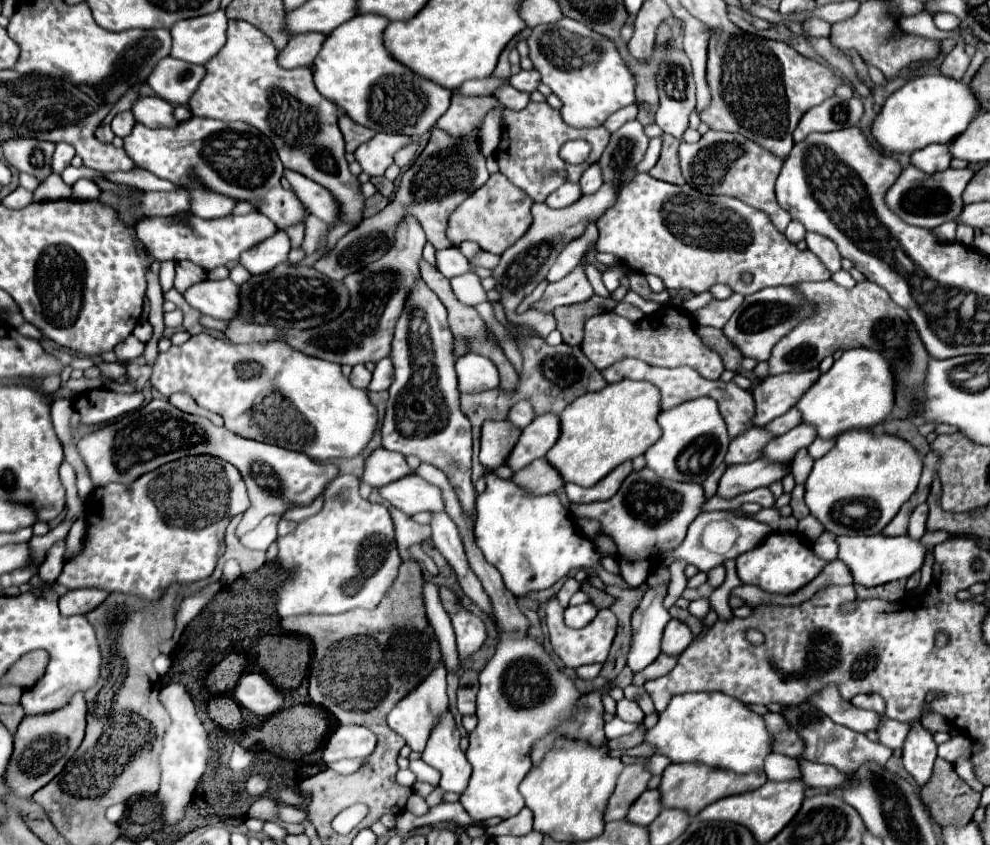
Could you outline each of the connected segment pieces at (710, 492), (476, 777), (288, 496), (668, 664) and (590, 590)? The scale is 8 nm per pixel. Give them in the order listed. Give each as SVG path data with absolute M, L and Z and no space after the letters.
M726 465L718 467L714 473L710 473L710 475L708 475L708 479L704 481L704 493L706 493L706 497L714 497L714 495L716 495L718 481L720 481L720 477L722 477L722 473L724 473L724 471L726 471Z
M496 625L496 631L498 631L496 653L480 673L480 691L476 699L478 725L468 735L470 747L466 751L466 757L472 765L472 777L470 777L468 789L460 795L460 803L464 805L464 809L470 813L474 821L486 821L490 817L508 819L508 817L514 817L524 807L524 797L520 795L518 785L532 769L530 753L534 743L544 735L548 735L550 731L554 731L558 725L570 721L582 697L572 677L560 671L560 667L552 661L550 653L546 653L544 647L534 637L520 631L510 631L510 633L502 631L498 625Z
M152 399L148 405L88 433L78 441L78 451L96 487L102 487L110 481L130 483L142 473L154 471L164 463L188 455L212 455L232 463L240 471L252 499L252 507L244 513L238 533L252 531L266 515L286 513L292 505L310 505L338 475L334 465L316 463L302 453L234 435L226 431L226 427L216 427L206 417L176 409L168 399Z
M660 653L660 657L650 667L646 667L644 671L640 671L640 673L634 675L634 685L644 685L650 679L658 679L658 677L666 675L668 671L672 671L672 667L676 665L676 661L678 661L678 657Z
M588 579L582 581L582 591L590 597L590 603L594 603L598 609L606 609L606 607L610 607L610 605L614 603L614 597L612 597L612 595L608 595L608 593L592 587L592 585L588 583Z

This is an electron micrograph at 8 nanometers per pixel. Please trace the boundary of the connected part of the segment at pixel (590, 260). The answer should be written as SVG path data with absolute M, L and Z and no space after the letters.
M594 249L586 255L586 259L582 259L582 263L570 273L566 275L564 279L556 281L556 283L550 283L544 291L544 297L532 305L532 309L538 309L542 313L552 313L556 307L560 305L572 305L572 303L582 303L582 301L588 301L594 291L592 291L592 285L588 283L586 275L584 275L584 265L593 264L602 273L608 269L607 265L599 263L594 259Z

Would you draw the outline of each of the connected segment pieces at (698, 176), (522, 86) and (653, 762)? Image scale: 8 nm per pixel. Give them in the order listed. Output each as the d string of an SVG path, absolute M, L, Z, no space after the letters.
M708 131L696 143L680 143L680 167L682 175L688 185L702 193L710 195L734 195L746 205L764 211L772 225L778 227L780 233L786 231L788 223L792 221L786 211L782 211L776 203L774 183L782 169L782 159L770 155L762 147L754 145L750 139L738 133L724 133L724 131Z
M536 69L534 71L520 71L518 75L510 77L510 85L516 87L518 91L524 91L524 93L536 91L538 83L540 83L540 75Z
M652 755L650 761L648 761L648 765L650 765L652 775L662 775L662 771L670 765L670 759L664 757L664 755Z

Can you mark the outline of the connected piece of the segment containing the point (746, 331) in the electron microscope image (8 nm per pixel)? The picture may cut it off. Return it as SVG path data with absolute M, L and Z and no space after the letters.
M794 285L770 287L744 297L744 305L736 309L732 319L726 323L726 337L744 353L744 357L754 357L758 361L768 361L772 347L788 335L796 325L804 323L814 315L814 303L810 303Z

